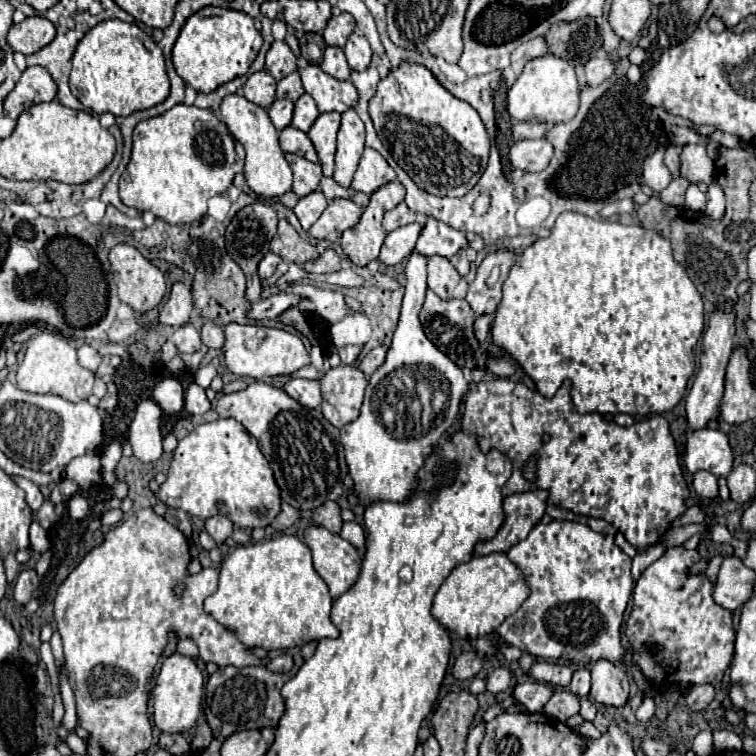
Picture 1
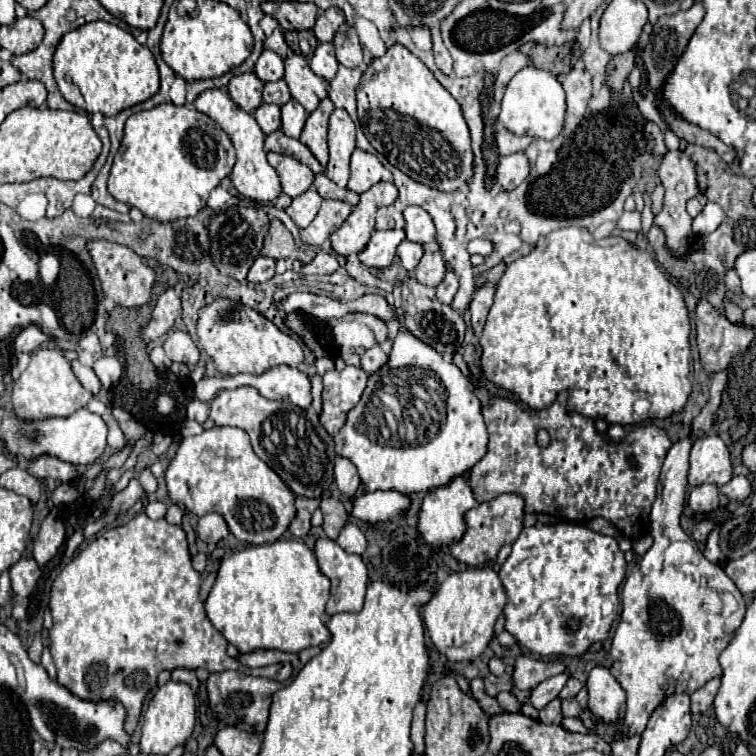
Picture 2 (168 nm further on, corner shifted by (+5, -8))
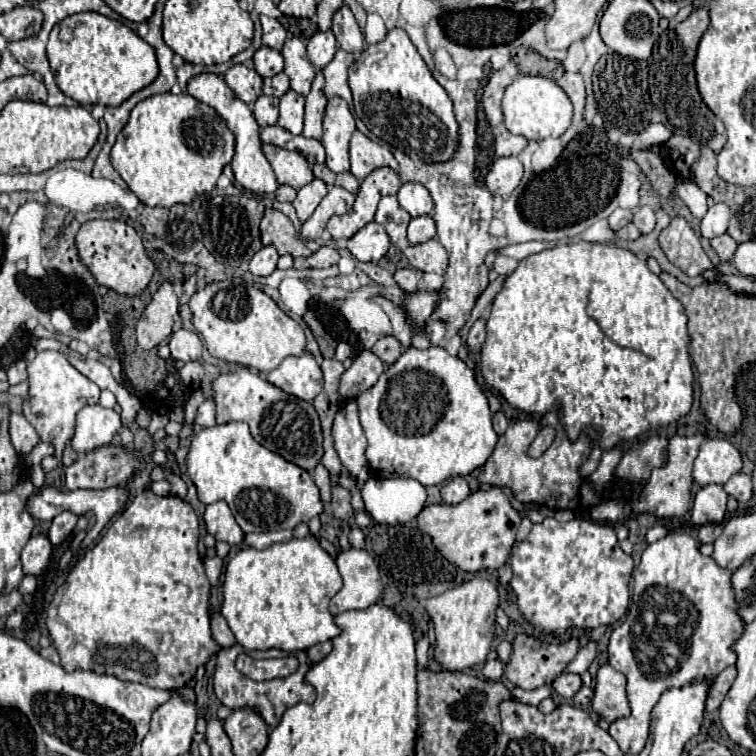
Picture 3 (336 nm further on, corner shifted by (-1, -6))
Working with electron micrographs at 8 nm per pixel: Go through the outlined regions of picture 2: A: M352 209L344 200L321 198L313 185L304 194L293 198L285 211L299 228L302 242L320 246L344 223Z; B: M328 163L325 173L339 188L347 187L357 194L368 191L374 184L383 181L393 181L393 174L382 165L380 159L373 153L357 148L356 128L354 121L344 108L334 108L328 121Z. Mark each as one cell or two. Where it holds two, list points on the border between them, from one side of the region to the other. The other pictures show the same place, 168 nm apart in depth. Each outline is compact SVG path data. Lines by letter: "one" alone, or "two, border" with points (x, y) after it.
A: two, border (323, 199), (309, 224), (299, 230)
B: two, border (356, 147), (351, 152), (349, 159), (347, 186)

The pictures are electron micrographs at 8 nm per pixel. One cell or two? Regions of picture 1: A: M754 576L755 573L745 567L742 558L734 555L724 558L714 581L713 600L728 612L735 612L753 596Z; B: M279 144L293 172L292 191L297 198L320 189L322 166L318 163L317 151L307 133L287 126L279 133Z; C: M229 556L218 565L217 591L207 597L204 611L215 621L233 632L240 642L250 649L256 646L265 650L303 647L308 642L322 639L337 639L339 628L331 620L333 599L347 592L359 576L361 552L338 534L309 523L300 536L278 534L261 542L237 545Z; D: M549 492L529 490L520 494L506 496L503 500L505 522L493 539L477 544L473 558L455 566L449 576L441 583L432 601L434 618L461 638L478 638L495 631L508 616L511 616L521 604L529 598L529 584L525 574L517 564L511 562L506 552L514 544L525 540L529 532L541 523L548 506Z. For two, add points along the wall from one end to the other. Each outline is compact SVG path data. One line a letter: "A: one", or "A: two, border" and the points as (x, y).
A: one
B: two, border (286, 153), (296, 153), (317, 163)
C: two, border (300, 535), (301, 540), (310, 550), (312, 567), (334, 598)
D: two, border (505, 553), (495, 552), (474, 555)

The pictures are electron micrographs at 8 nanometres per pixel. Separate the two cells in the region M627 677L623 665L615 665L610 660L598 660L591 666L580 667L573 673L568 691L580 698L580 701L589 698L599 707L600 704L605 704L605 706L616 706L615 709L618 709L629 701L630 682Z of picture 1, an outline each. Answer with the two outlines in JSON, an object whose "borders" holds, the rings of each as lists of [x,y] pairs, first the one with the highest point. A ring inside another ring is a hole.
{"borders":[[[[610,660],[593,662],[590,669],[589,699],[597,706],[623,707],[629,701],[630,685],[626,669],[623,665],[615,665]]],[[[580,667],[573,673],[568,691],[571,691],[582,701],[589,698],[590,687],[590,669],[589,667]]]]}

